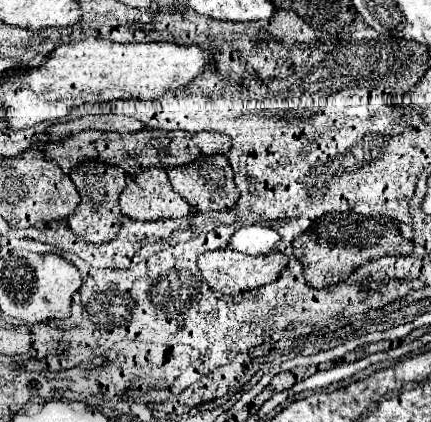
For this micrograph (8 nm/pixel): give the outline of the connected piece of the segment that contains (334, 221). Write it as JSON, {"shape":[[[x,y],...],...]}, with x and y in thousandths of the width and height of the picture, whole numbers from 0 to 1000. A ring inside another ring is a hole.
{"shape":[[[789,495],[789,505],[761,505],[756,514],[738,514],[719,533],[710,562],[710,671],[729,685],[766,680],[807,661],[821,637],[863,614],[891,604],[947,604],[956,595],[956,576],[933,566],[914,524],[900,514],[845,514],[803,495]],[[756,514],[766,538],[752,533]]]}

